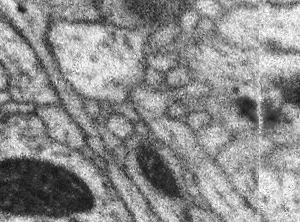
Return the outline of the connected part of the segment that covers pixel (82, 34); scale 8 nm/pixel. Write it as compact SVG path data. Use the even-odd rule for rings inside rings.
M58 20L54 25L48 24L45 35L46 43L54 60L57 61L58 71L70 83L71 88L81 97L116 106L127 100L127 95L133 86L144 82L146 44L154 35L150 26L130 31L127 27L117 27L102 21L74 21Z

